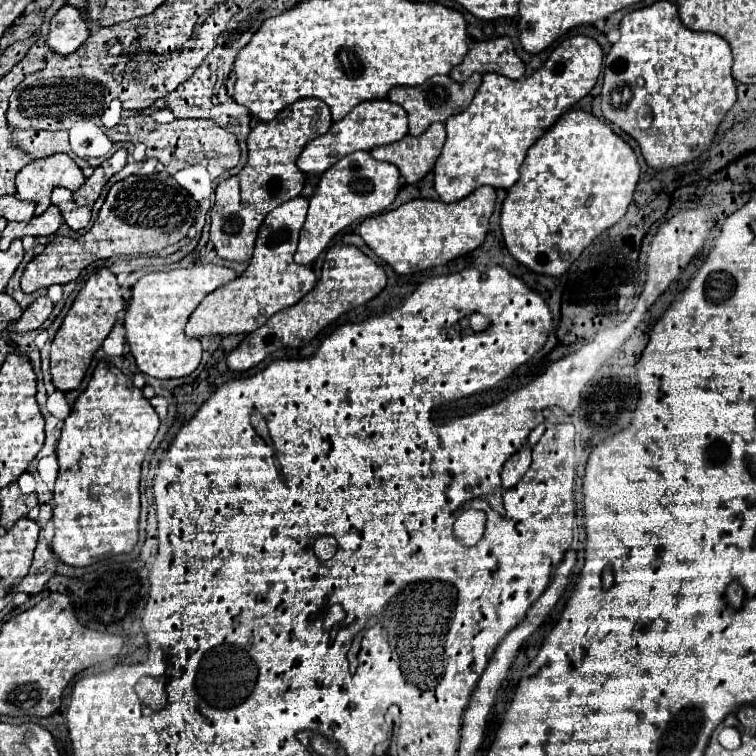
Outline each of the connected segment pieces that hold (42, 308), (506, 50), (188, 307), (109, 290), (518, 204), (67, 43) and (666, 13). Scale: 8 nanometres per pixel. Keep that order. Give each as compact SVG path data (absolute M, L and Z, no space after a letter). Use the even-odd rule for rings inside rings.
M40 296L34 304L30 304L30 306L24 310L24 314L22 314L20 320L16 320L14 324L8 326L8 330L12 330L12 328L14 328L14 332L38 330L38 328L46 322L46 318L50 316L52 308L54 308L54 304L50 302L50 298L48 298L48 296Z
M499 36L472 43L462 64L452 70L450 78L454 82L466 82L474 72L496 72L506 78L518 80L524 76L524 64L516 56L512 40L508 36Z
M198 262L190 264L188 268L150 272L142 276L132 288L132 300L124 316L126 342L130 344L130 352L136 358L138 370L160 380L190 376L200 364L202 344L200 340L186 338L184 326L206 294L228 284L236 276L238 274L230 268Z
M102 268L94 276L90 276L86 286L78 292L72 308L68 310L56 338L52 340L50 372L52 372L52 384L58 390L70 392L70 390L80 388L94 352L102 346L104 338L110 334L112 326L118 320L118 314L124 308L126 308L126 302L122 298L120 286L116 282L116 276L108 268Z
M582 110L566 112L528 150L528 156L520 168L520 178L508 190L502 204L500 226L508 252L520 264L538 274L562 276L594 238L612 228L626 214L638 184L638 176L640 166L634 150L618 134L614 134L608 124Z
M66 4L50 22L48 46L58 54L72 54L76 52L90 36L86 18L80 14L78 8Z
M654 2L652 6L626 14L620 22L620 40L604 60L602 114L638 142L650 168L666 170L688 164L710 148L722 118L736 102L736 84L730 68L732 52L720 36L688 30L680 22L672 2Z

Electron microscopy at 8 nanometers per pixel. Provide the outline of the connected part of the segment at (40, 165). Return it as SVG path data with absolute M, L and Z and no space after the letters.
M54 154L42 160L32 160L16 174L16 194L20 200L36 204L36 216L50 206L50 192L56 186L78 190L84 184L84 174L68 154Z

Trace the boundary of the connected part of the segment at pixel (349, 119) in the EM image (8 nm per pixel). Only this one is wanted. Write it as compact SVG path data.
M370 100L370 102L354 106L354 110L344 120L334 122L328 134L312 140L302 150L302 154L298 158L298 168L304 174L320 176L328 168L332 168L338 160L342 160L344 156L348 156L352 152L358 152L358 150L370 152L376 146L398 142L406 134L408 134L408 118L406 118L406 112L402 106L392 104L390 100Z

